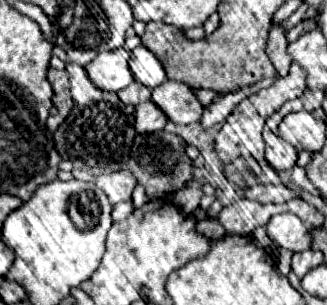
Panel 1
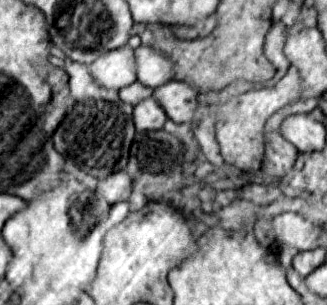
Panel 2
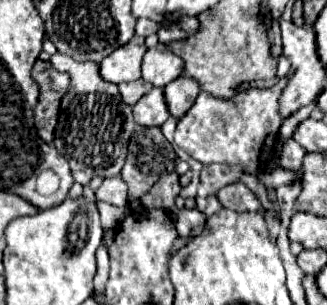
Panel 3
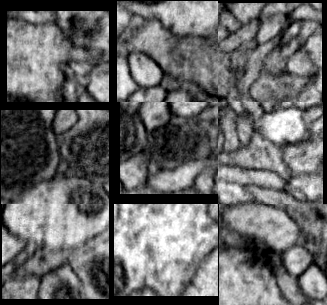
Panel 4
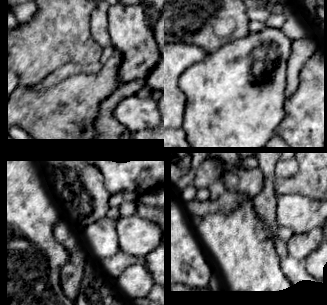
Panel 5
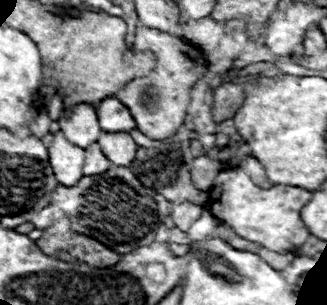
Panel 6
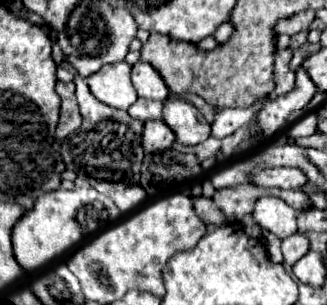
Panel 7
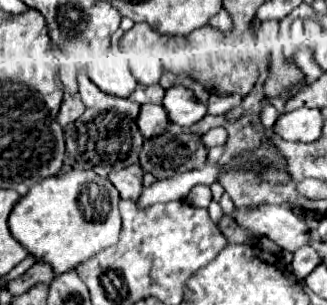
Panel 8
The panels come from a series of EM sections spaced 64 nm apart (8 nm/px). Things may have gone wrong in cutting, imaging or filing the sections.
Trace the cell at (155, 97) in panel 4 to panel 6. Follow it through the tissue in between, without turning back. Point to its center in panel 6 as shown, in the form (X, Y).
(96, 161)

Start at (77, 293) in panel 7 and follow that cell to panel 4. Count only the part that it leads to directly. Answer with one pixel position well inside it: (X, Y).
(60, 289)

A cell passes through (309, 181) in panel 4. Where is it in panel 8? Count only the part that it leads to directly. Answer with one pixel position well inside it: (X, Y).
(310, 189)

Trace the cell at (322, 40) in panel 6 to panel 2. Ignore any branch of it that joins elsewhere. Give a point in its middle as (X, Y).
(307, 262)

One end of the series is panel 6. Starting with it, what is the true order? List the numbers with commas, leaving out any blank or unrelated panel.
6, 3, 5, 2, 1, 7, 8, 4

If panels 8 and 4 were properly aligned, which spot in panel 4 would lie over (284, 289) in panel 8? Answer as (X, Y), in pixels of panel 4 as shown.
(278, 289)

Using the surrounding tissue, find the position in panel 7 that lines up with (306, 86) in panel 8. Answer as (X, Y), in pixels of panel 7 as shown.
(306, 99)

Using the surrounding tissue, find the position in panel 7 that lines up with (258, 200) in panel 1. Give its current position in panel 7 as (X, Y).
(249, 183)

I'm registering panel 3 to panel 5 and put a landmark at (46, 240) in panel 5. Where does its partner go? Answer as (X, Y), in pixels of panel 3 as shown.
(27, 77)

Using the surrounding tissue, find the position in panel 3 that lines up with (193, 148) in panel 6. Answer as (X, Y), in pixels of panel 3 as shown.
(177, 179)

